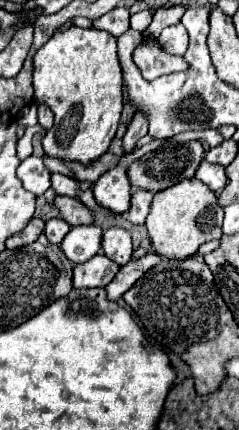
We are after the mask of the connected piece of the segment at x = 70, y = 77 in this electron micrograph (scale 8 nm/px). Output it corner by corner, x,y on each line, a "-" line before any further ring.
70,26
58,30
34,56
34,90
34,102
50,106
54,112
54,126
42,138
44,152
54,158
80,160
82,164
100,158
116,134
122,112
122,68
118,60
116,38
110,32
96,28

